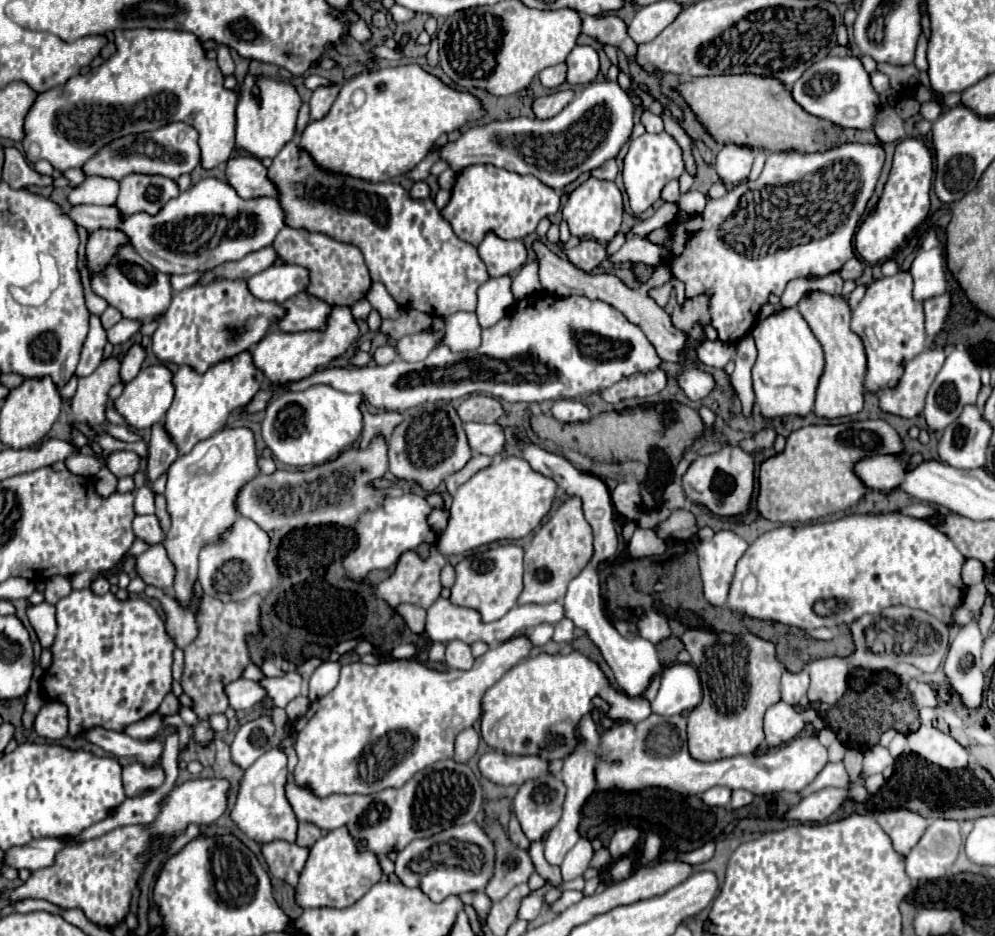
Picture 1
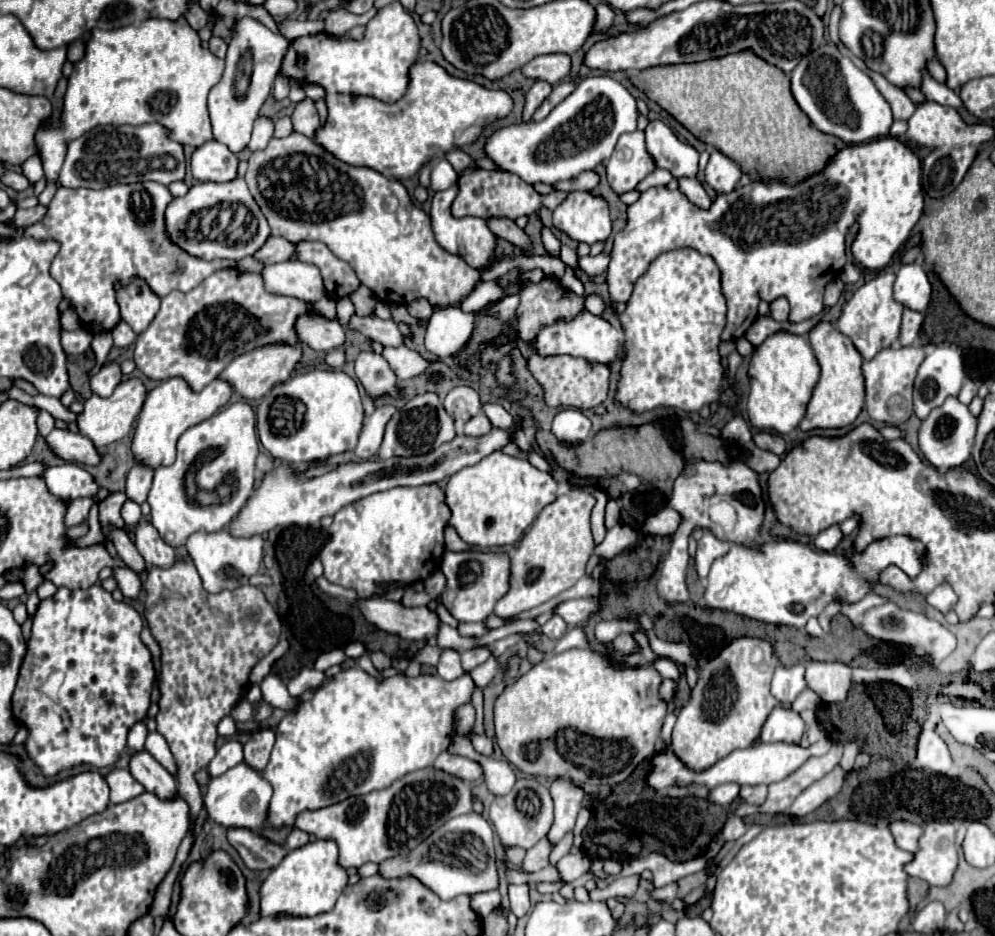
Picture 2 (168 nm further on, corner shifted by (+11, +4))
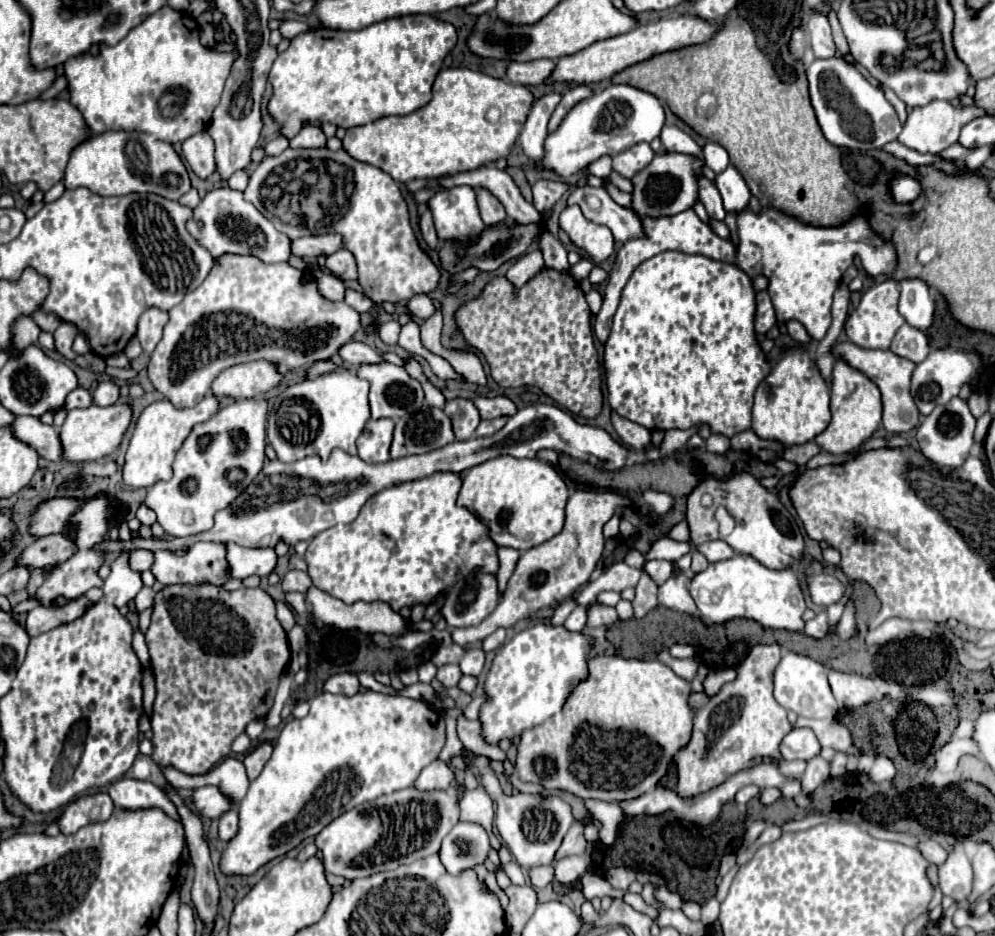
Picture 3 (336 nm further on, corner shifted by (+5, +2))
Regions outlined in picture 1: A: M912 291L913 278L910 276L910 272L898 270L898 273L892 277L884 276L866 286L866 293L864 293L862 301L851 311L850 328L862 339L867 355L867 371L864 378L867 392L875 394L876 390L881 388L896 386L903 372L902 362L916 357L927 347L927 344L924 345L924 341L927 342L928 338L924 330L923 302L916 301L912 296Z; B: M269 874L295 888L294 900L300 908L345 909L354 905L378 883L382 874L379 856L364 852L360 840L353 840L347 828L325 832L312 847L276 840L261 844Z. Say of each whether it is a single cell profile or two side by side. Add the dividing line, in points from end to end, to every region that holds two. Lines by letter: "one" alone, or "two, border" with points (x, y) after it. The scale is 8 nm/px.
A: one
B: two, border (309, 848), (308, 856), (299, 872), (295, 887)

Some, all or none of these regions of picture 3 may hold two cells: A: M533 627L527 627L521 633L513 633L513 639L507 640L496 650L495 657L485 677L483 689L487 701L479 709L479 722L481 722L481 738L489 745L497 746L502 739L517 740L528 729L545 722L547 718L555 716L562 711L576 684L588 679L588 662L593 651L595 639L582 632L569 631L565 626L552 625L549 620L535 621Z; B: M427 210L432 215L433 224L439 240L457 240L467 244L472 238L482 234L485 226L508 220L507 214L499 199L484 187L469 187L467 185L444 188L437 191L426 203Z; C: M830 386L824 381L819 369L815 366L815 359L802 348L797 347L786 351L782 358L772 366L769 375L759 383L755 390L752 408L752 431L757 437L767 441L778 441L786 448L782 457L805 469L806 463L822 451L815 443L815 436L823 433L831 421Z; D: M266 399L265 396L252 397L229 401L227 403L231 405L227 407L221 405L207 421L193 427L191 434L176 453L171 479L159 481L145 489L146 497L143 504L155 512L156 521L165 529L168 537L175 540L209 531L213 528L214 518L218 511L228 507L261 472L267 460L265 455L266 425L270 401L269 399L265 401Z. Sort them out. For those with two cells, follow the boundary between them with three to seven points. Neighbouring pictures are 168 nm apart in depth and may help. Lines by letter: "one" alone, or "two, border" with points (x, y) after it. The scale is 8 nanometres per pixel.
A: one
B: two, border (474, 188), (478, 214), (486, 225)
C: two, border (814, 440), (800, 444), (786, 448)
D: one

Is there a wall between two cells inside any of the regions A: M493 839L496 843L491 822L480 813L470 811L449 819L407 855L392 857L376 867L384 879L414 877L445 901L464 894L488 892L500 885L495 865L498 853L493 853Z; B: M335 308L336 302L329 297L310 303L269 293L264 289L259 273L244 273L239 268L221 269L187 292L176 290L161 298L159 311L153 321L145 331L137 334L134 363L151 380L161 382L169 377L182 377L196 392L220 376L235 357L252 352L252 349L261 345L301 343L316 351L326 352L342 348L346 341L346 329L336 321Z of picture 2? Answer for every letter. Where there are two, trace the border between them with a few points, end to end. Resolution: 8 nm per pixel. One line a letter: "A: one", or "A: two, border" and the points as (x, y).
A: one
B: two, border (335, 319), (311, 310), (299, 315), (295, 319), (294, 329), (301, 342)

